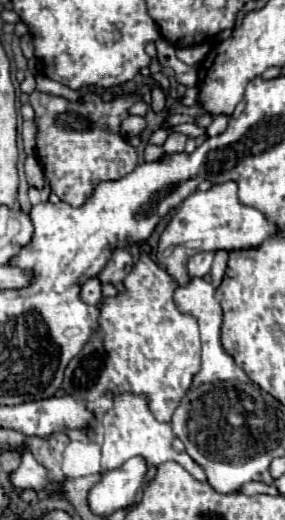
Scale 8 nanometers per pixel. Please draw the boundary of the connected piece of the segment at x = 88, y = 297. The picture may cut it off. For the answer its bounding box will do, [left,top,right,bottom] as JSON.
[80,278,102,305]

